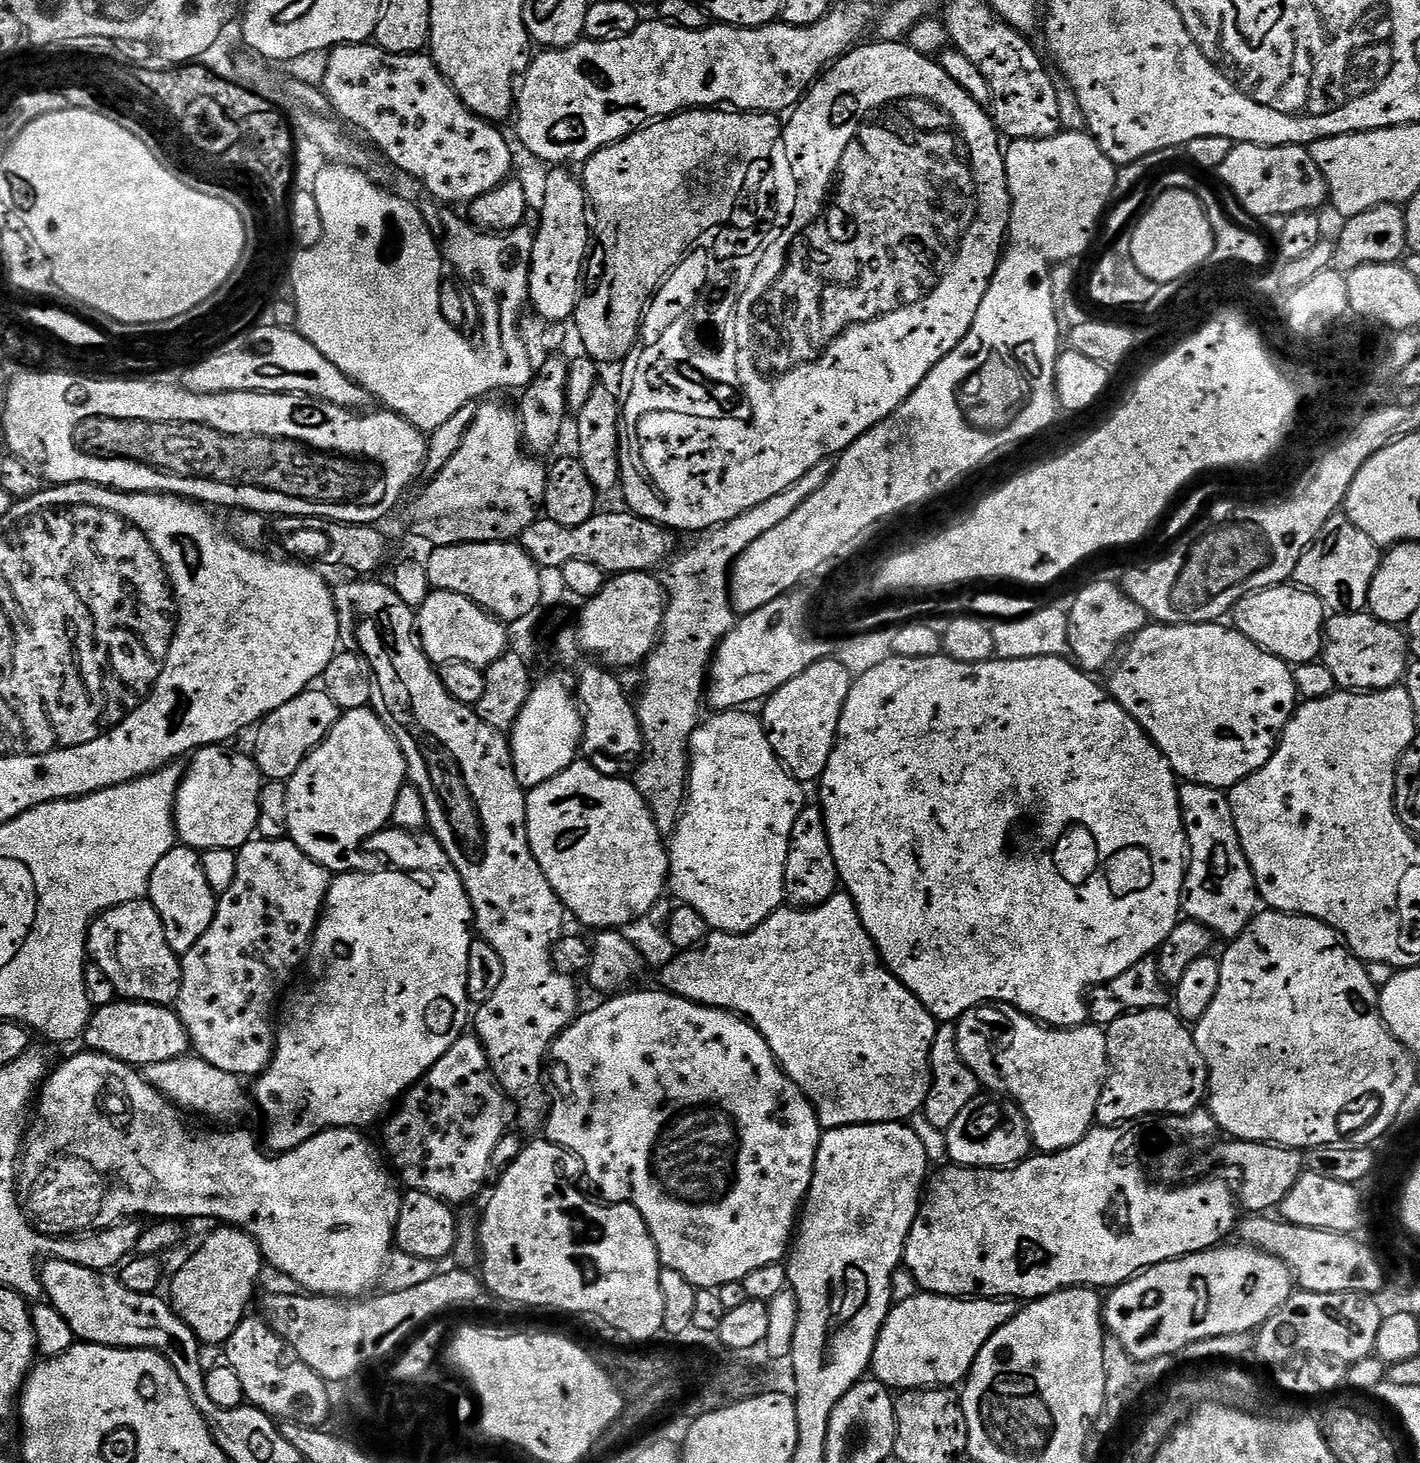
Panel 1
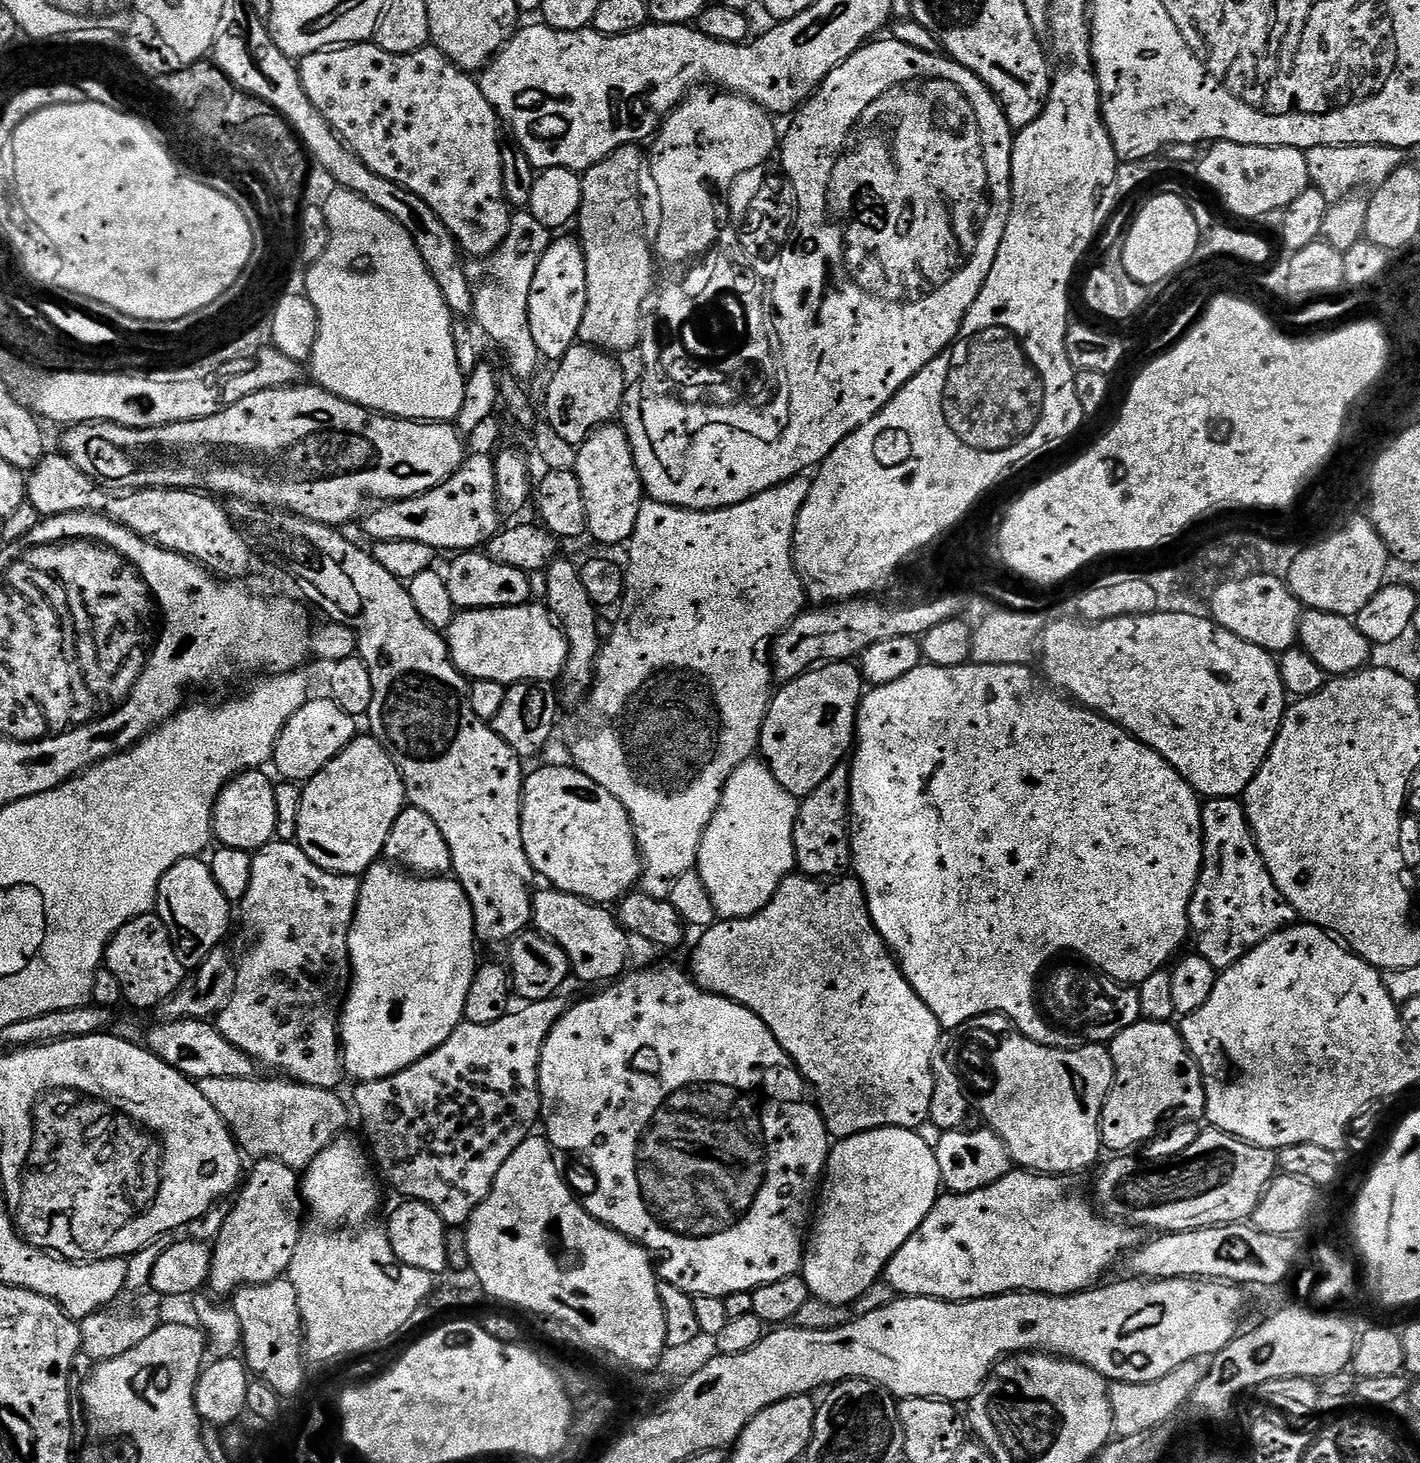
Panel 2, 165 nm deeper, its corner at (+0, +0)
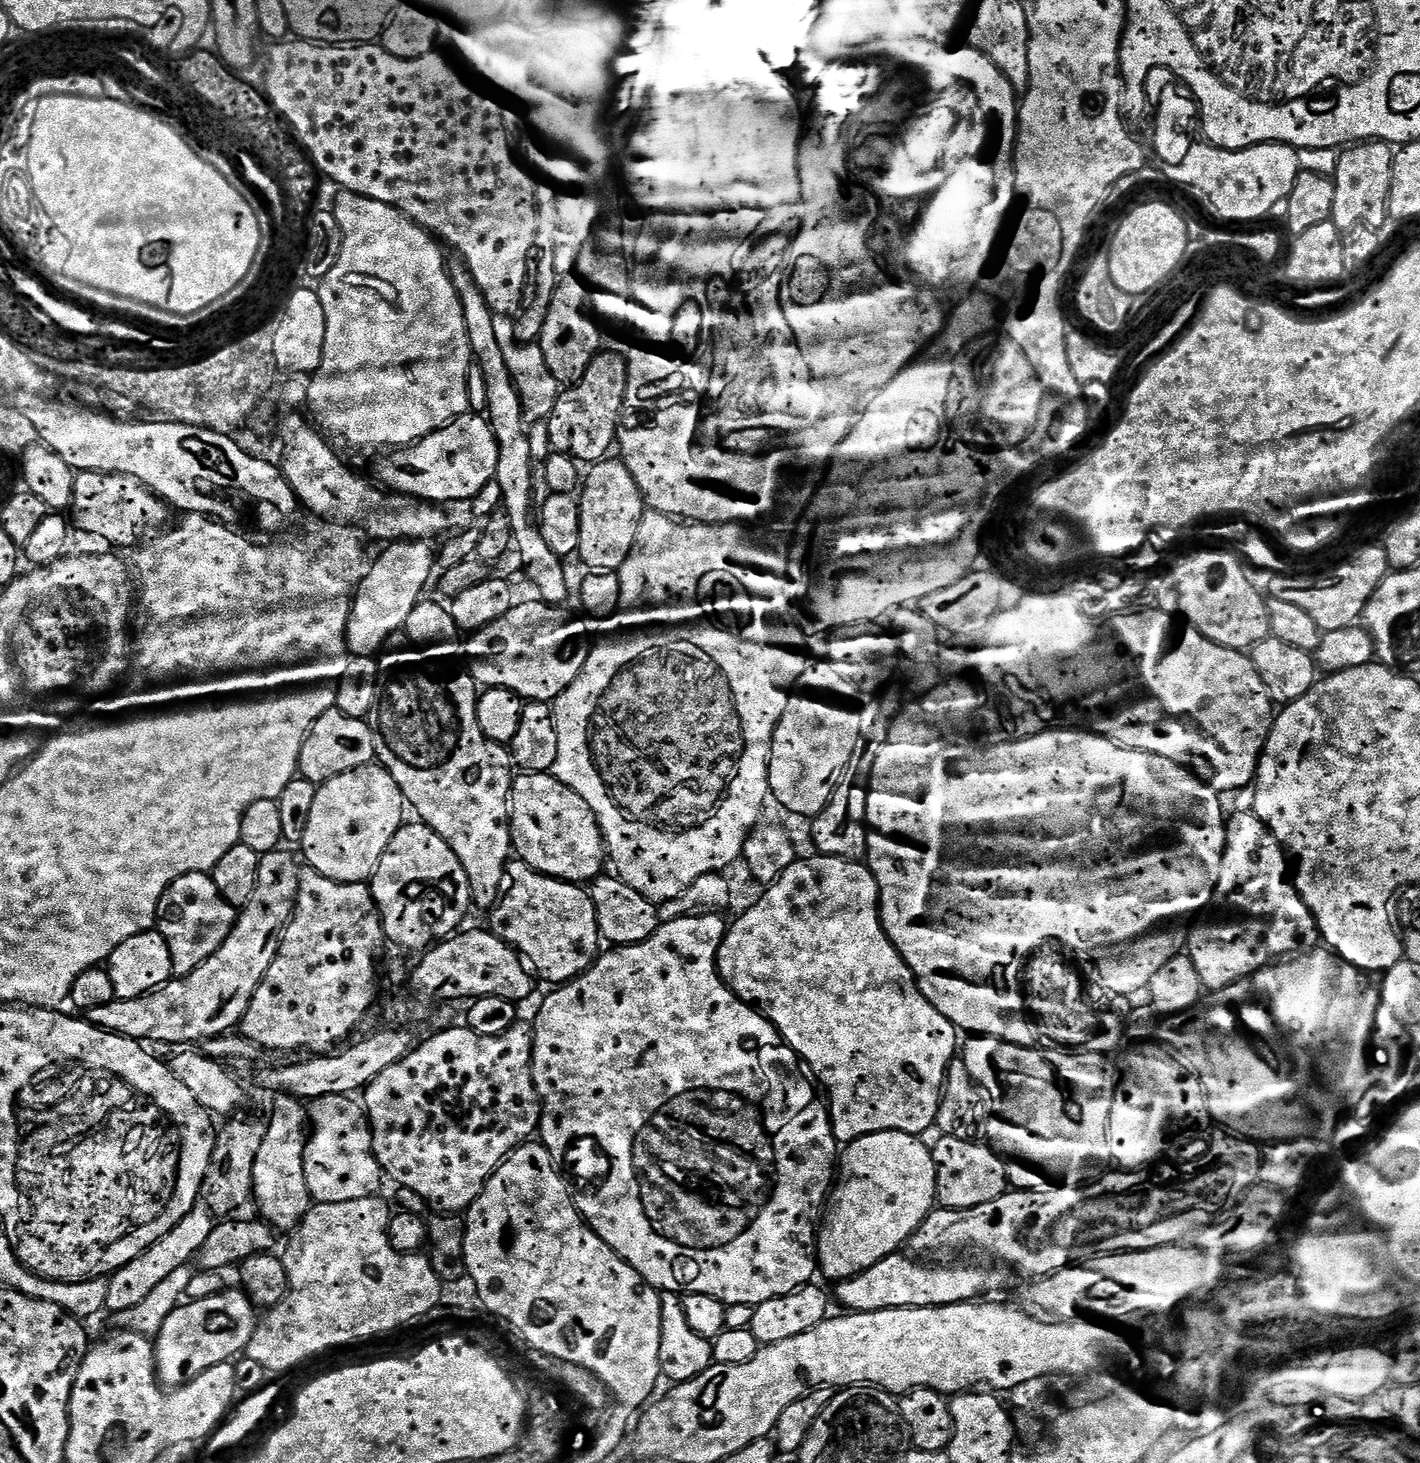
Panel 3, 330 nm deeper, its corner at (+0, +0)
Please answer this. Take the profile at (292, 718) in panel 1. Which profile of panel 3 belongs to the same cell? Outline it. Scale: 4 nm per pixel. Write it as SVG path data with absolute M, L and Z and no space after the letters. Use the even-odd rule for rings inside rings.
M333 706L318 722L310 726L306 734L306 742L302 742L300 751L299 775L318 786L338 774L346 774L346 770L356 770L358 766L366 766L376 760L374 734L368 720L350 718Z

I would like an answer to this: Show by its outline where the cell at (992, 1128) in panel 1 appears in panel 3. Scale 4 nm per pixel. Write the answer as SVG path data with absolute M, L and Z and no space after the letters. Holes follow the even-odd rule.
M944 1136L932 1150L936 1167L936 1199L942 1208L973 1208L982 1202L994 1202L1009 1191L1008 1170L1005 1161L987 1143Z

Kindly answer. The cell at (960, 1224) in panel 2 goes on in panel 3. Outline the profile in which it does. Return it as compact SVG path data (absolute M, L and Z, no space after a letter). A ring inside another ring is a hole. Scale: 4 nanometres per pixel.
M893 1254L887 1256L886 1258L882 1258L882 1262L878 1262L874 1266L870 1266L870 1270L866 1270L862 1274L858 1274L857 1276L851 1276L849 1280L842 1280L839 1281L835 1285L836 1288L836 1296L834 1292L834 1300L841 1304L841 1309L847 1310L849 1313L854 1312L877 1312L878 1310L890 1310L891 1308L941 1308L943 1304L966 1304L969 1302L976 1302L979 1301L981 1298L987 1297L984 1296L987 1292L996 1292L999 1288L1004 1288L1008 1284L1008 1276L1009 1273L1005 1271L1003 1267L1000 1266L988 1266L992 1268L979 1268L976 1264L960 1264L964 1262L956 1262L953 1268L927 1268L927 1263L921 1262L919 1259L913 1258L911 1255L908 1254Z

